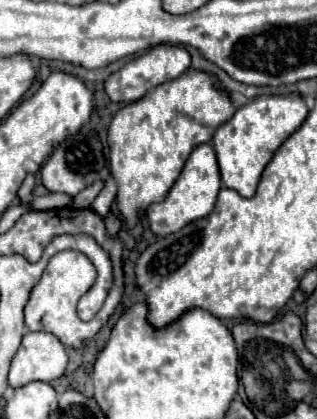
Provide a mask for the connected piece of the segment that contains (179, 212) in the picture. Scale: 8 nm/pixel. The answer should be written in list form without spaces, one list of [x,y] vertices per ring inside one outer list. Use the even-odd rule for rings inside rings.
[[[200,144],[198,148],[192,150],[190,158],[184,164],[182,174],[178,176],[178,180],[170,188],[164,202],[152,204],[146,210],[150,230],[156,236],[168,236],[168,234],[174,234],[174,232],[182,230],[184,226],[192,224],[194,220],[200,220],[200,218],[208,216],[212,212],[214,204],[216,204],[216,196],[218,196],[220,188],[222,188],[222,182],[220,182],[218,162],[216,162],[216,154],[212,150],[212,144]]]

